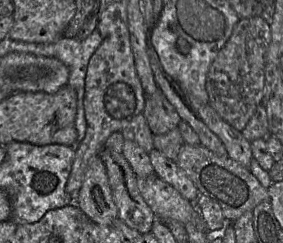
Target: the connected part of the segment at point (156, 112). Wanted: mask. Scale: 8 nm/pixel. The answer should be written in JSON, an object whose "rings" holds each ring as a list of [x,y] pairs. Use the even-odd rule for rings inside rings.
{"rings":[[[161,90],[145,97],[142,114],[154,135],[165,134],[177,128],[182,120]]]}

